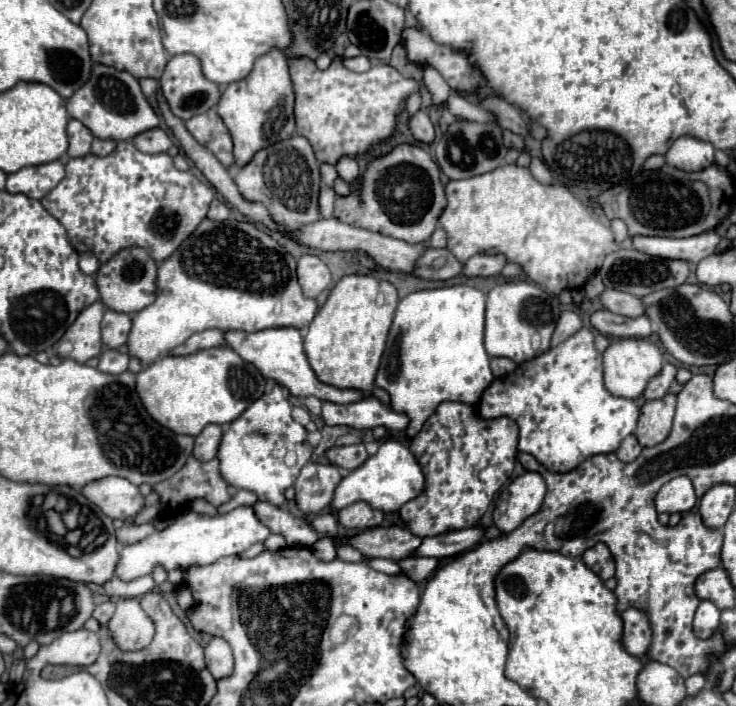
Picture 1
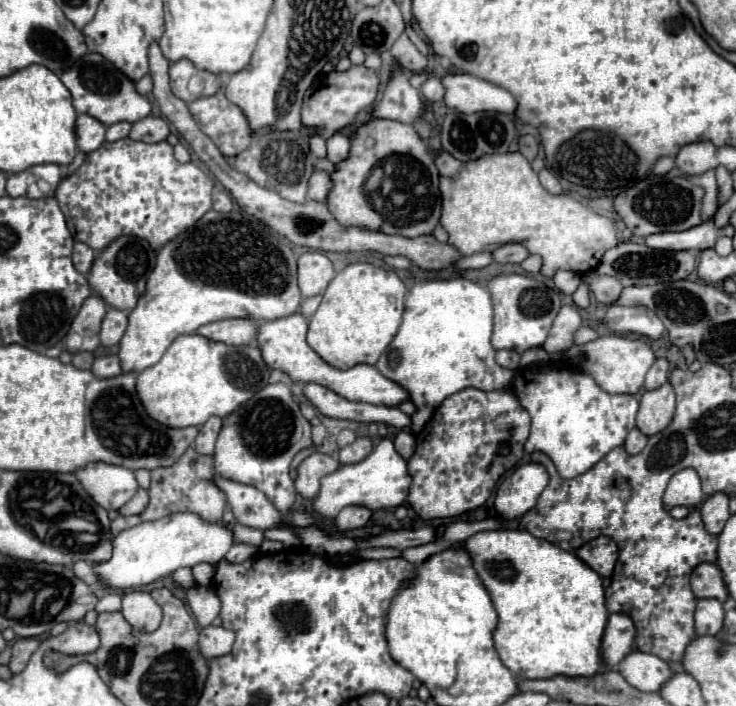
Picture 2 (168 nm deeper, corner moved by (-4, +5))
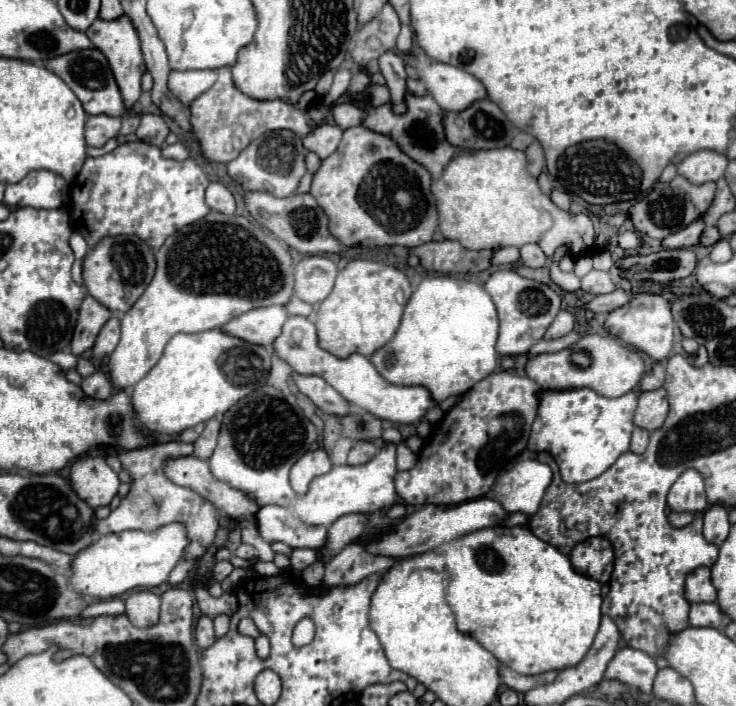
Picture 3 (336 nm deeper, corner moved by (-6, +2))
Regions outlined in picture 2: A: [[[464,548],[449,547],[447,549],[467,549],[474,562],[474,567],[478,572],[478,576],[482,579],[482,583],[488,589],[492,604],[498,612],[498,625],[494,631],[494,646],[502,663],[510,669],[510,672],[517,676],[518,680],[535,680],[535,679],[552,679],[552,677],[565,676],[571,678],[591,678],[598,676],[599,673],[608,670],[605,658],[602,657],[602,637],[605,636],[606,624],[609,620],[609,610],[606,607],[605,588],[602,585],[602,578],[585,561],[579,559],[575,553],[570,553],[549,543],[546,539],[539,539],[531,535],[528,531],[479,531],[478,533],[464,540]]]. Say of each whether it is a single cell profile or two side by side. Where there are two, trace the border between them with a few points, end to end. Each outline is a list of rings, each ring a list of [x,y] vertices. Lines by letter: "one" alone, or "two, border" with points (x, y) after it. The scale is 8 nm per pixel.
A: one

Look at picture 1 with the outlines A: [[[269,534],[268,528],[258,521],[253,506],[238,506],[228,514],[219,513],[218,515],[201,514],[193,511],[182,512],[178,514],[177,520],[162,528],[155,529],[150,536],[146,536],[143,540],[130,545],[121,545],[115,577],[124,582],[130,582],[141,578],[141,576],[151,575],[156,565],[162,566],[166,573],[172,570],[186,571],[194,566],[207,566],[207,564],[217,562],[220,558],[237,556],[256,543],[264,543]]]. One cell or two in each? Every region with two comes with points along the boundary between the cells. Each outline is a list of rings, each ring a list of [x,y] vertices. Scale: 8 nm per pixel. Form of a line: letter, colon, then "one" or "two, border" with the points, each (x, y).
A: one

